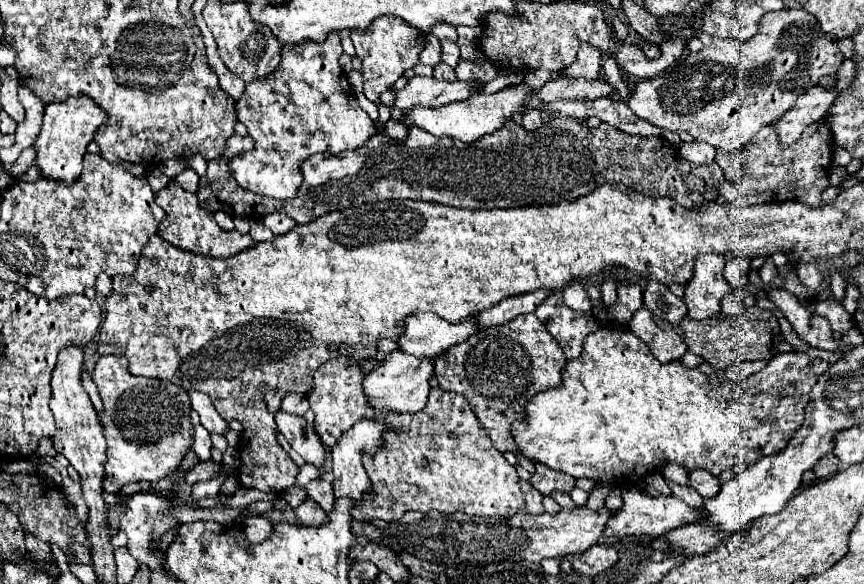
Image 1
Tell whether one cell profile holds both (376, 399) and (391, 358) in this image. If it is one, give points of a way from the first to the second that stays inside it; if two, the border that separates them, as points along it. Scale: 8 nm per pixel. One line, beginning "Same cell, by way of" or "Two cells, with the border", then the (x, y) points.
Same cell, by way of (384, 400), (391, 383)

